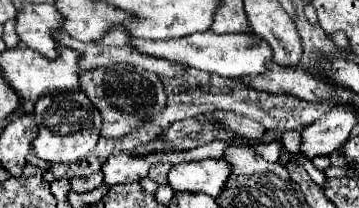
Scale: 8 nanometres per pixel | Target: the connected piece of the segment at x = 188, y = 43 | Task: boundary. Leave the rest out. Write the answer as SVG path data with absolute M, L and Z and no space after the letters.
M212 30L206 32L196 32L190 36L182 38L172 38L172 40L142 40L142 38L132 38L130 40L132 48L146 56L154 58L164 58L168 62L204 70L210 74L226 76L226 78L238 78L244 74L262 74L264 72L264 62L272 60L272 48L266 40L252 36L252 34L214 34Z

